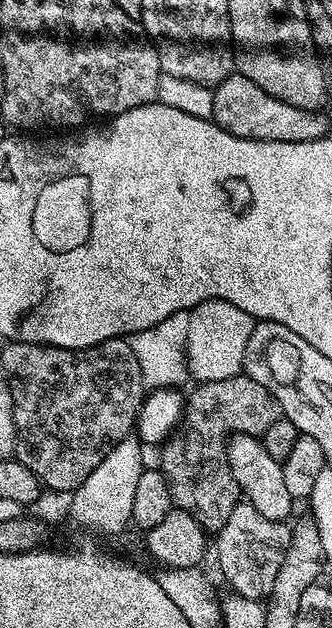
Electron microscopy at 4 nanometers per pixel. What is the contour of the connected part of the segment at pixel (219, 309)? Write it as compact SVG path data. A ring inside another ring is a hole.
M213 299L195 307L189 320L189 340L187 341L187 368L190 377L196 383L235 378L243 370L245 344L249 336L253 319L241 308L228 302Z

